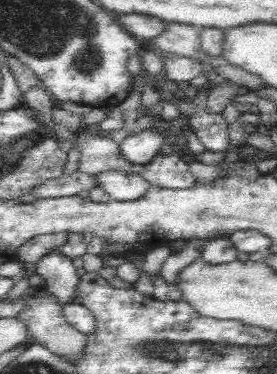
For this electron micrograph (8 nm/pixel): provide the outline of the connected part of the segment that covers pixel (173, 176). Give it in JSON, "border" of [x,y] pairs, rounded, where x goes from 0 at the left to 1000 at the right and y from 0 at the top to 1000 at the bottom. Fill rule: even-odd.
{"border":[[[570,406],[505,452],[505,471],[534,484],[534,495],[625,508],[686,500],[708,476],[679,449],[682,425],[657,428],[646,412]]]}

